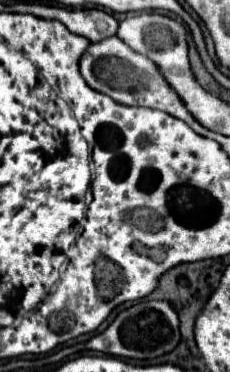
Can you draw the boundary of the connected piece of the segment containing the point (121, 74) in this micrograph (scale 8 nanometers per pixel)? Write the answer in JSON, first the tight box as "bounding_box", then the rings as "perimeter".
{"bounding_box":[81,36,205,136],"perimeter":[[[111,36],[101,42],[91,44],[91,48],[81,56],[81,74],[85,76],[87,84],[97,88],[97,92],[111,96],[115,102],[129,104],[129,106],[149,106],[149,108],[169,112],[171,116],[179,116],[179,120],[185,120],[197,134],[205,136],[205,126],[201,126],[193,118],[193,114],[187,110],[181,96],[165,80],[159,66],[153,60],[149,60],[147,56],[133,52],[117,36]]]}

